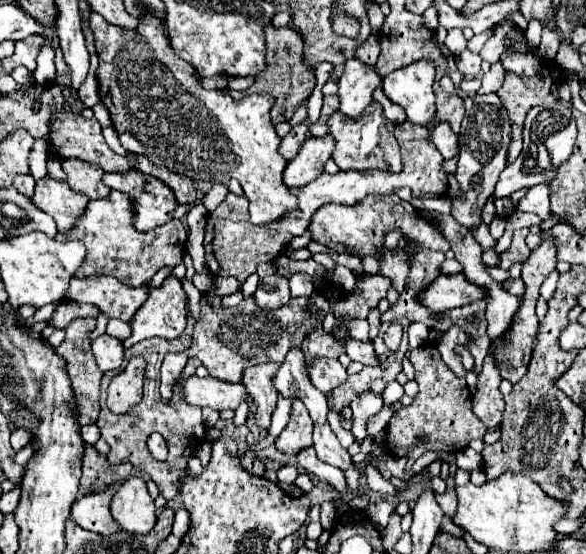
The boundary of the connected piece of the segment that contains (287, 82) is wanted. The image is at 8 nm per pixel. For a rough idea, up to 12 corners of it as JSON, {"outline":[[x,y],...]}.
{"outline":[[266,27],[266,61],[250,93],[276,99],[272,123],[310,97],[316,75],[302,63],[302,35]]}

